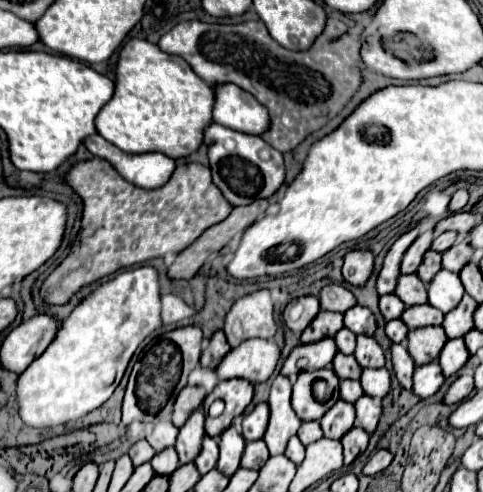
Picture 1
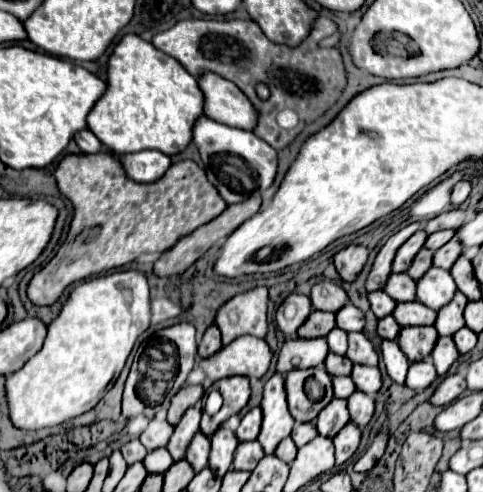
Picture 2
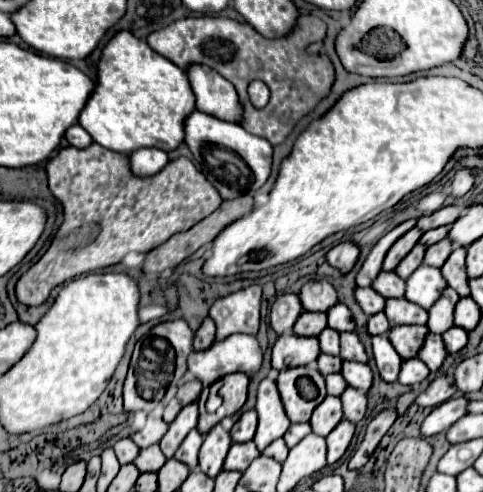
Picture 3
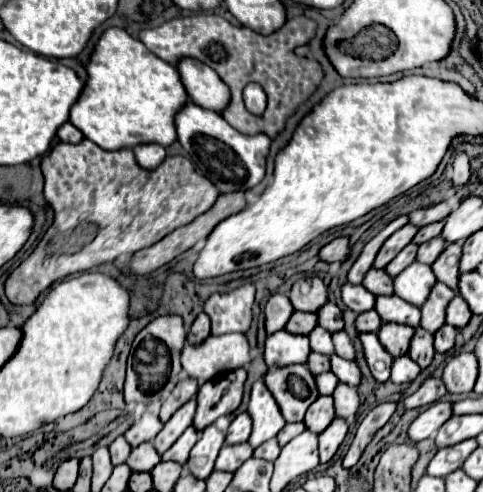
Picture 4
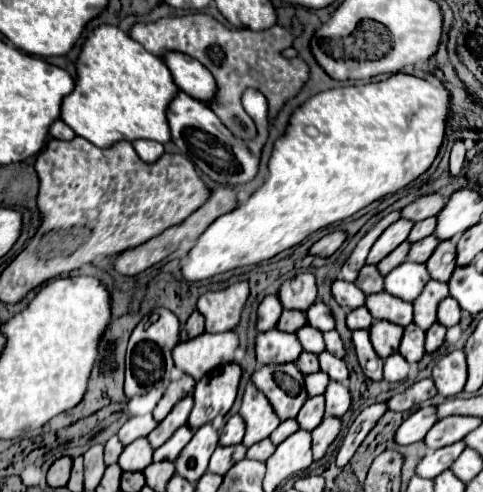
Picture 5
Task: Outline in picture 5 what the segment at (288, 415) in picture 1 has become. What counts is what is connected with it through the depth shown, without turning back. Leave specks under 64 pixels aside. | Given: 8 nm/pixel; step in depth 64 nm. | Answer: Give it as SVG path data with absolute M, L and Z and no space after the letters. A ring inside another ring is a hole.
M248 384L244 388L238 414L246 424L246 432L244 432L244 440L242 440L244 446L252 446L256 442L268 438L270 432L280 424L280 420L274 414L266 396L260 390L256 390L252 384Z

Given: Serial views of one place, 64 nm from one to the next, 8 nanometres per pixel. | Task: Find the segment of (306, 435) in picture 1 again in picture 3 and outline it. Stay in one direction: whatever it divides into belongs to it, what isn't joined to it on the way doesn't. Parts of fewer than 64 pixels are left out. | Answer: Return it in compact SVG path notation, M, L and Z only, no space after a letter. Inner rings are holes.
M292 424L288 428L288 432L284 434L284 442L286 442L286 446L294 446L294 444L298 444L310 432L312 432L310 424Z

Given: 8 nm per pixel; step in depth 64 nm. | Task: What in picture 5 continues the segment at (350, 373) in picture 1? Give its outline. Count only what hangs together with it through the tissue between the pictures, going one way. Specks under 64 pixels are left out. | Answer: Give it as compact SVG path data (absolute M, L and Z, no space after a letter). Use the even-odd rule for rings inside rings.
M302 352L294 364L300 368L302 374L312 374L312 372L318 372L318 360L316 360L316 354L310 354L310 352Z

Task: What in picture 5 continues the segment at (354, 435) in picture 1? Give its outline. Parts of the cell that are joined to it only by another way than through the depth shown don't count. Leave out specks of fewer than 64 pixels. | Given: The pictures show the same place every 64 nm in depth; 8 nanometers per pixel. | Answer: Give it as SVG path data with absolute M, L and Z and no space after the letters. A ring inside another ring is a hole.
M324 416L322 424L316 430L312 430L312 456L314 456L314 460L320 460L326 454L328 446L334 442L338 432L340 432L340 420L334 416Z

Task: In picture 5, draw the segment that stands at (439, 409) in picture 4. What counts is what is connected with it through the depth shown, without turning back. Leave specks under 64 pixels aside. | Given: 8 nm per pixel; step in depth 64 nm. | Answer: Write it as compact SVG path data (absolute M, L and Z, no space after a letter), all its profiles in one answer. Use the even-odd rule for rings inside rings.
M420 406L416 412L404 418L402 424L394 430L394 444L406 446L422 440L434 422L436 422L434 406Z

